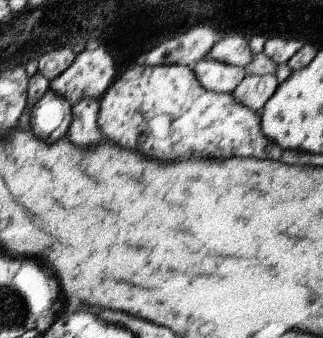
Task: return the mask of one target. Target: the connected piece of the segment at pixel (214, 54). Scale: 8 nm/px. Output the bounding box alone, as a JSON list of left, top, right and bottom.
[205,32,252,70]

